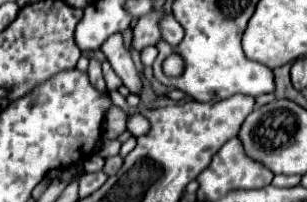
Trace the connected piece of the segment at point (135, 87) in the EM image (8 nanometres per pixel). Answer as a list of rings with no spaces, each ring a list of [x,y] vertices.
[[[115,33],[111,35],[101,51],[105,53],[107,61],[111,63],[113,71],[123,79],[123,85],[131,89],[131,93],[137,93],[141,89],[141,81],[139,81],[139,73],[133,65],[133,59],[131,59],[131,53],[129,49],[123,45],[123,35],[121,33]]]

